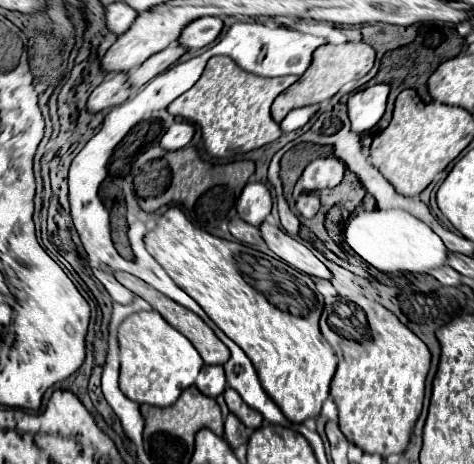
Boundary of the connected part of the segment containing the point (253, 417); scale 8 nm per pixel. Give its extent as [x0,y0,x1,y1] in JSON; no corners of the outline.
[223,388,263,430]

